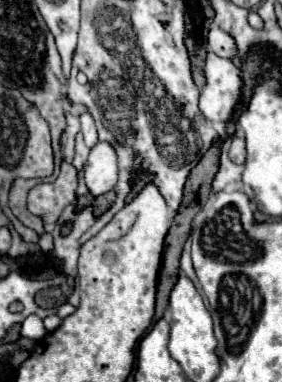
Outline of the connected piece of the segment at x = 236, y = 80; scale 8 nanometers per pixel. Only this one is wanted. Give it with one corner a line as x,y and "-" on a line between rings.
208,51
204,73
206,85
200,93
200,111
206,119
226,125
232,119
236,105
242,103
242,71
234,67
230,59
222,59
214,51

